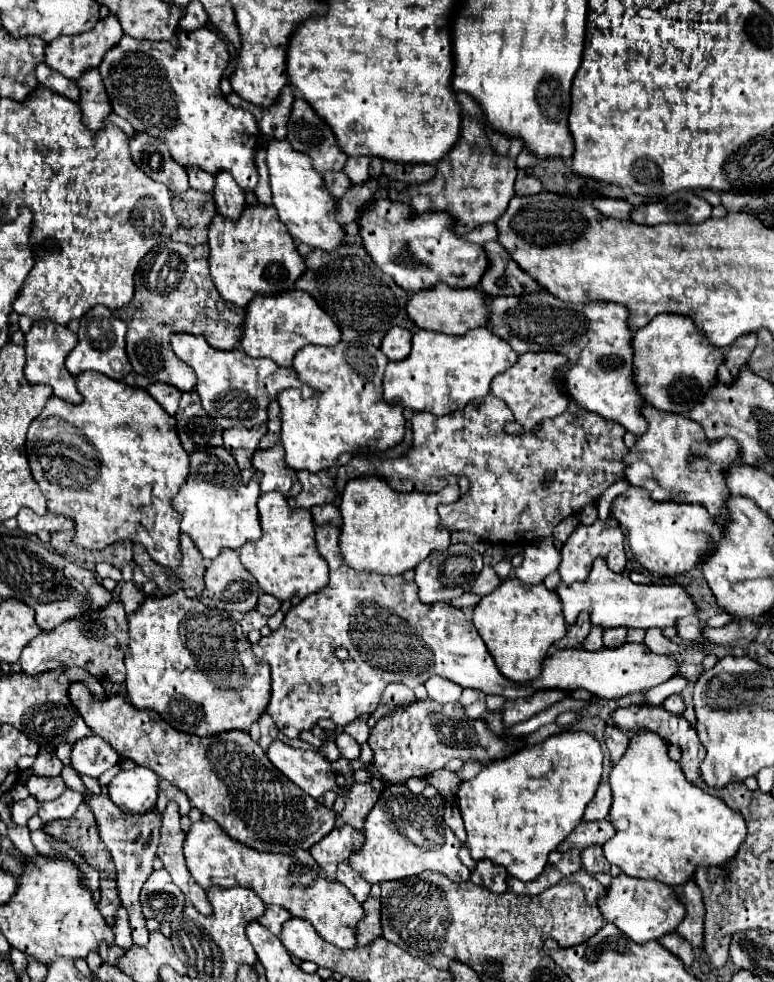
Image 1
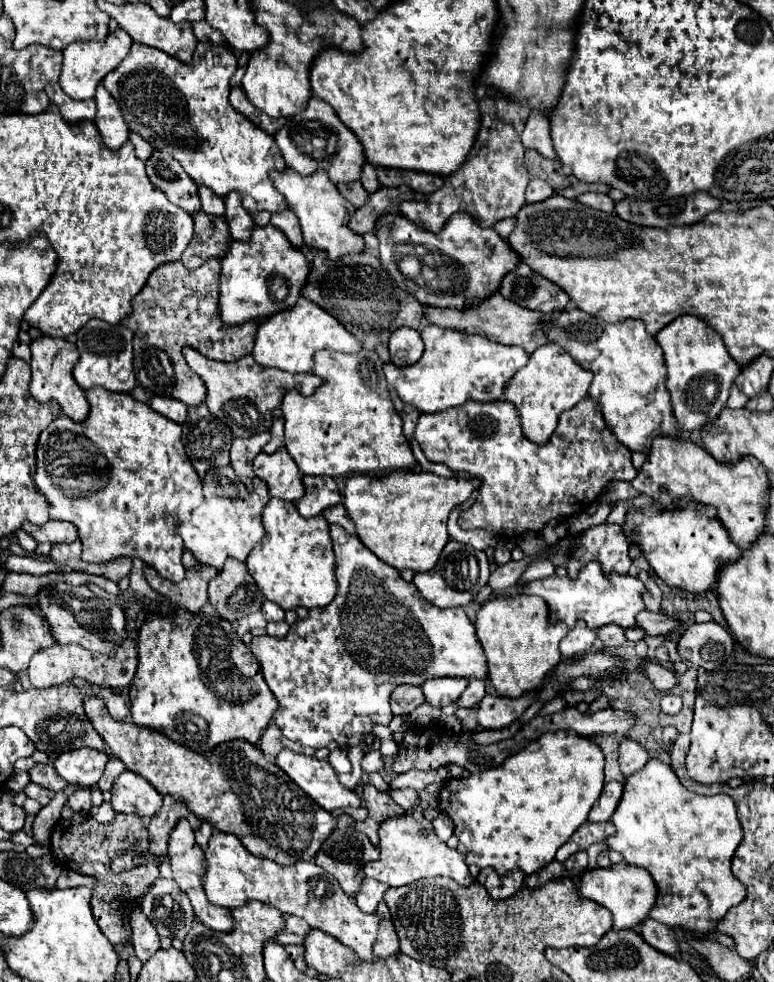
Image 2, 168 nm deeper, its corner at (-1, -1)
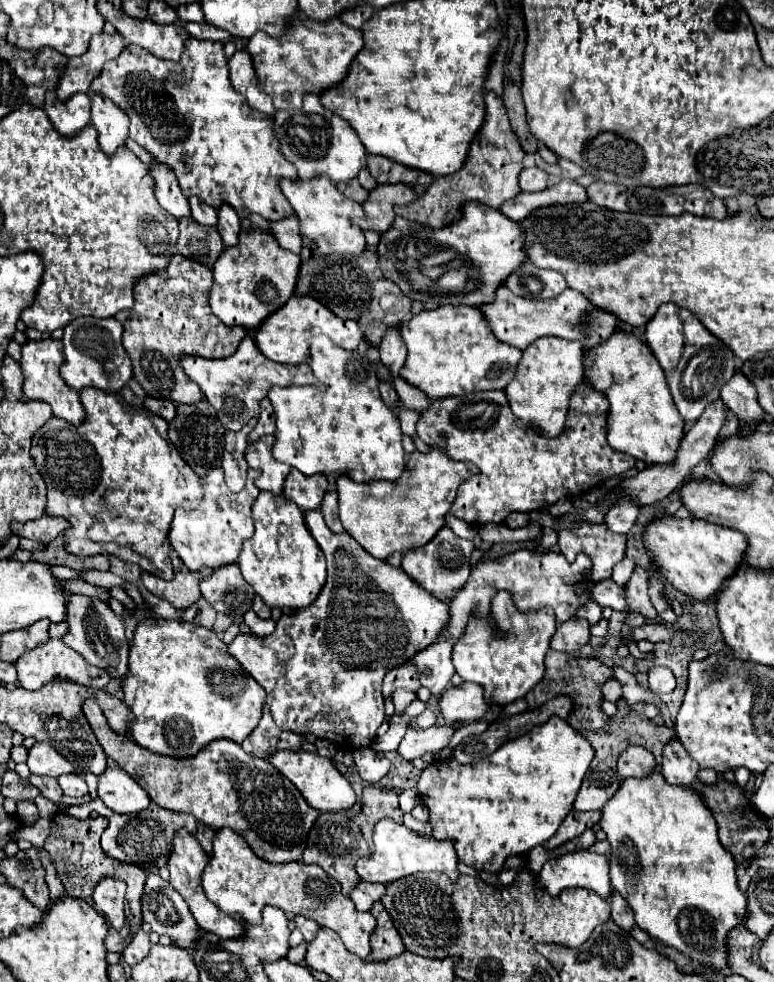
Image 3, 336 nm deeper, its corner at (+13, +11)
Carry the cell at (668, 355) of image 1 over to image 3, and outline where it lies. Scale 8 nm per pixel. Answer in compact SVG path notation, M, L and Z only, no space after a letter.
M674 303L658 307L658 313L646 325L646 343L666 373L674 403L684 421L696 421L706 405L720 397L722 385L728 383L736 371L736 357L730 347L710 335L688 309Z

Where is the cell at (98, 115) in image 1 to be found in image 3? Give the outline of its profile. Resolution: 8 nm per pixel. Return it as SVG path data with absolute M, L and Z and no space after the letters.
M90 95L92 99L92 127L98 131L98 145L102 151L106 151L106 155L114 155L118 147L122 147L128 139L128 115L118 109L114 103L110 103L110 99L102 99L102 95L98 95L98 99L94 99L94 95Z

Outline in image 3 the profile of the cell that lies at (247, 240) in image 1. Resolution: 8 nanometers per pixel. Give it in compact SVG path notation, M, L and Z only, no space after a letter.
M242 231L240 243L236 247L226 247L212 269L214 271L214 285L210 291L212 313L226 325L240 325L240 327L256 331L268 315L278 311L294 295L294 287L298 281L298 269L300 269L300 257L292 251L282 249L272 233Z

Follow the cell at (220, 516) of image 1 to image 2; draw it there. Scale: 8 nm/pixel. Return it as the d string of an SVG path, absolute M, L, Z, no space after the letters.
M208 471L204 477L204 499L200 507L192 511L190 521L178 525L178 531L184 547L190 549L200 563L222 569L228 557L246 561L252 547L264 537L262 509L264 501L248 491L234 471Z

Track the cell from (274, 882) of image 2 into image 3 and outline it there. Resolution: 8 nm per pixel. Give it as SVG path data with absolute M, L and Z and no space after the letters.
M222 829L214 837L214 853L202 873L202 887L206 897L226 915L250 925L262 923L262 909L266 905L278 907L288 915L302 915L314 919L318 925L336 931L350 953L366 959L370 955L370 935L376 929L372 913L356 911L350 897L342 895L336 879L330 879L320 867L304 863L272 865L258 859L248 843L234 831Z

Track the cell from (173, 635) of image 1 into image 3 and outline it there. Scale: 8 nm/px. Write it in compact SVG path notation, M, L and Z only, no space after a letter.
M144 619L134 631L130 643L130 663L128 675L122 685L124 703L132 709L136 719L130 723L130 737L140 747L166 755L166 757L194 757L210 741L230 739L242 743L258 725L262 717L262 707L266 693L226 651L226 643L210 629L204 629L196 623L186 621L168 621L168 619Z

